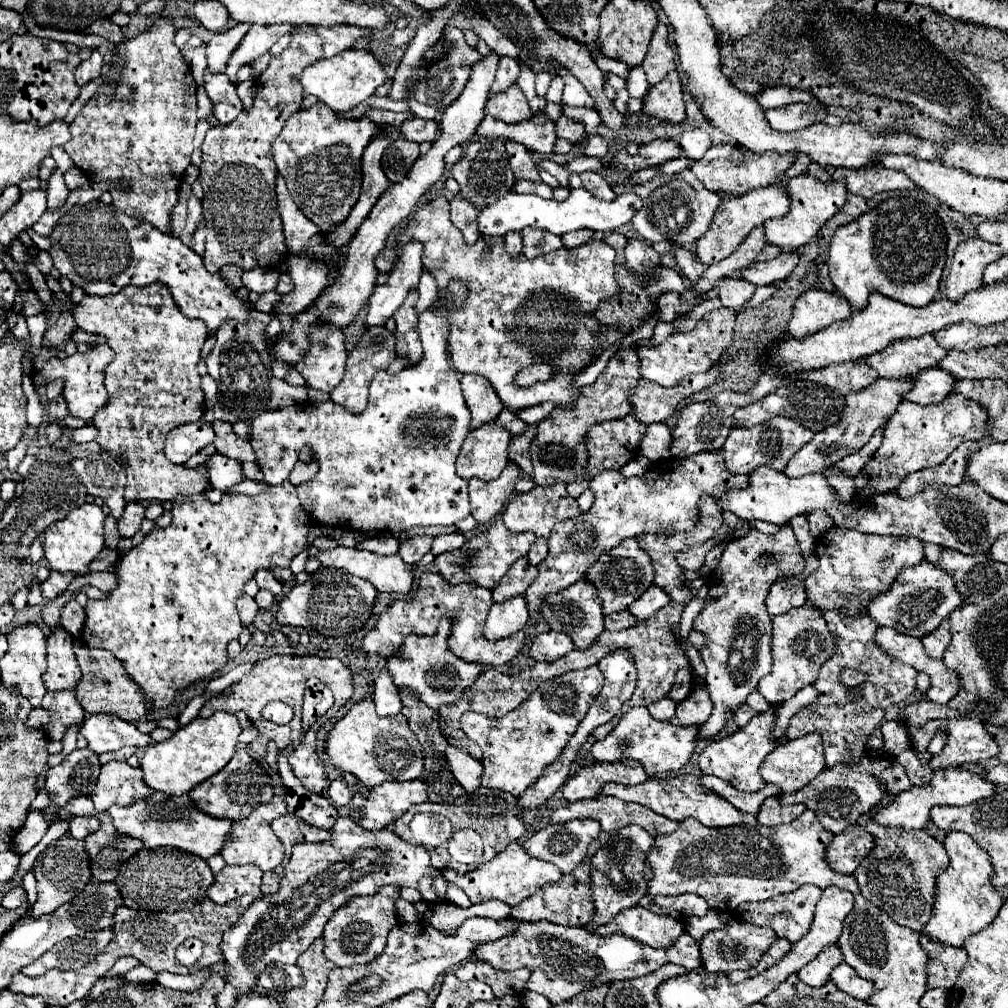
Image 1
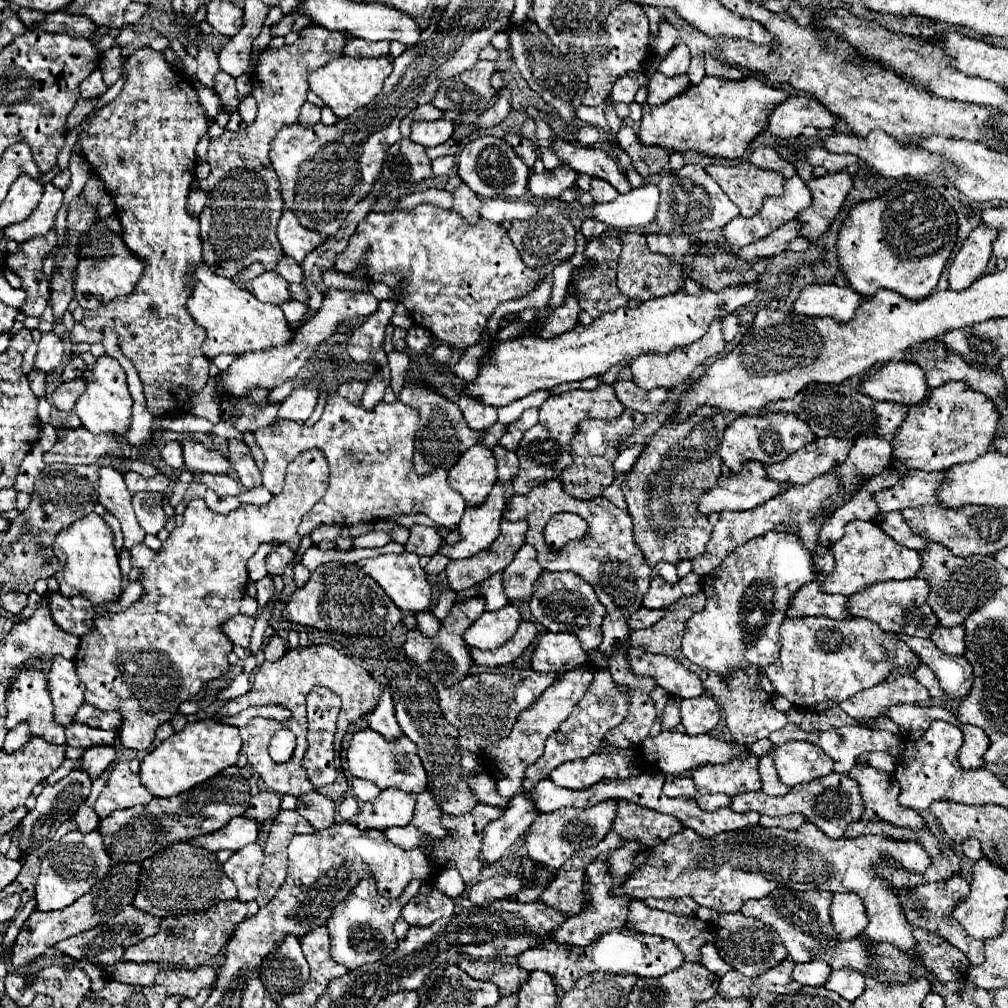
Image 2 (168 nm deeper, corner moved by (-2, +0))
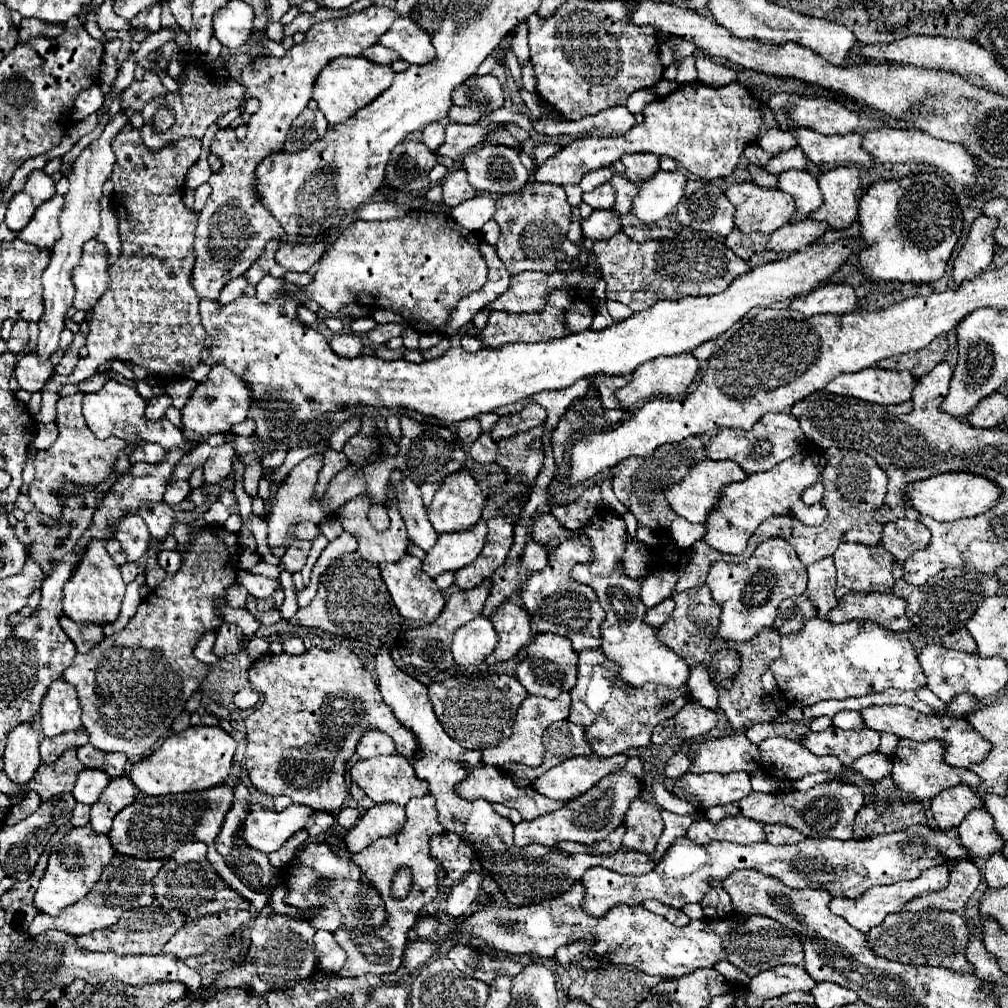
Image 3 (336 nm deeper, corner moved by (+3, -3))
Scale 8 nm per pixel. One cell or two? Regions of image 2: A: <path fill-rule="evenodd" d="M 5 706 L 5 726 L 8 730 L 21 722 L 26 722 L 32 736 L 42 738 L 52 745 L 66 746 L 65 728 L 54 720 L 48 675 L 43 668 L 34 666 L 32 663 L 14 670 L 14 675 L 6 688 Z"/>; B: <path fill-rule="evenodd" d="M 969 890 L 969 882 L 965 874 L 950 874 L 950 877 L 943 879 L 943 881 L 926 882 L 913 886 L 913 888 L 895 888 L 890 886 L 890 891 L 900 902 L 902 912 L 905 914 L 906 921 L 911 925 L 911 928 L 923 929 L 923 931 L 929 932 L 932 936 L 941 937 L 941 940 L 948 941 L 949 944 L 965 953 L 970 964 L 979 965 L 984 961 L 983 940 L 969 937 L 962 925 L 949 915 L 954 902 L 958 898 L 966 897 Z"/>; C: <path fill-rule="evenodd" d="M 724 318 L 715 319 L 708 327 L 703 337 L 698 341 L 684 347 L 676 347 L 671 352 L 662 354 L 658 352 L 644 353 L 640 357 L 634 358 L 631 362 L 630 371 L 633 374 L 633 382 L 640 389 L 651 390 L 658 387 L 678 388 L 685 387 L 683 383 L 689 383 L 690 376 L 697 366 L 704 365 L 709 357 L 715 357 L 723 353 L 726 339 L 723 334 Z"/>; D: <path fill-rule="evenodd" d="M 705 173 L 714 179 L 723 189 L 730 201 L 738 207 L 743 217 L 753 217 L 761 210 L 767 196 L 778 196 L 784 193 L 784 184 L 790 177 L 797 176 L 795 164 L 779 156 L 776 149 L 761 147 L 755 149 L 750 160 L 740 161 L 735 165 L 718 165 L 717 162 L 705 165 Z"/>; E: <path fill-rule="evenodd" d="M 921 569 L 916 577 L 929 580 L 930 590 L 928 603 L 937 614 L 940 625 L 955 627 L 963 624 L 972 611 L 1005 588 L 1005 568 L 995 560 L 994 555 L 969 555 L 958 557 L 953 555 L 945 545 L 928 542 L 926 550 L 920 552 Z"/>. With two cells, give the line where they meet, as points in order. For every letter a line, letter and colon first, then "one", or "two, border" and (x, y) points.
A: one
B: one
C: one
D: two, border (749, 160), (762, 168), (776, 170), (785, 180)
E: one

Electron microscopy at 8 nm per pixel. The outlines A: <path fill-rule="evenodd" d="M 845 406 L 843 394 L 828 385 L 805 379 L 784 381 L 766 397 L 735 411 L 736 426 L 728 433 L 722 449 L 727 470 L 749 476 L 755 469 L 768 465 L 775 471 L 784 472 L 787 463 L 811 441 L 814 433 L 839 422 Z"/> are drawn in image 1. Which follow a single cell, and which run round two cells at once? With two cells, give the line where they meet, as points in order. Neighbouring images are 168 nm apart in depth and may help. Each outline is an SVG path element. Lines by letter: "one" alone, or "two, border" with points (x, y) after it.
A: two, border (736, 426), (746, 427), (773, 416), (781, 415), (796, 420), (813, 433)

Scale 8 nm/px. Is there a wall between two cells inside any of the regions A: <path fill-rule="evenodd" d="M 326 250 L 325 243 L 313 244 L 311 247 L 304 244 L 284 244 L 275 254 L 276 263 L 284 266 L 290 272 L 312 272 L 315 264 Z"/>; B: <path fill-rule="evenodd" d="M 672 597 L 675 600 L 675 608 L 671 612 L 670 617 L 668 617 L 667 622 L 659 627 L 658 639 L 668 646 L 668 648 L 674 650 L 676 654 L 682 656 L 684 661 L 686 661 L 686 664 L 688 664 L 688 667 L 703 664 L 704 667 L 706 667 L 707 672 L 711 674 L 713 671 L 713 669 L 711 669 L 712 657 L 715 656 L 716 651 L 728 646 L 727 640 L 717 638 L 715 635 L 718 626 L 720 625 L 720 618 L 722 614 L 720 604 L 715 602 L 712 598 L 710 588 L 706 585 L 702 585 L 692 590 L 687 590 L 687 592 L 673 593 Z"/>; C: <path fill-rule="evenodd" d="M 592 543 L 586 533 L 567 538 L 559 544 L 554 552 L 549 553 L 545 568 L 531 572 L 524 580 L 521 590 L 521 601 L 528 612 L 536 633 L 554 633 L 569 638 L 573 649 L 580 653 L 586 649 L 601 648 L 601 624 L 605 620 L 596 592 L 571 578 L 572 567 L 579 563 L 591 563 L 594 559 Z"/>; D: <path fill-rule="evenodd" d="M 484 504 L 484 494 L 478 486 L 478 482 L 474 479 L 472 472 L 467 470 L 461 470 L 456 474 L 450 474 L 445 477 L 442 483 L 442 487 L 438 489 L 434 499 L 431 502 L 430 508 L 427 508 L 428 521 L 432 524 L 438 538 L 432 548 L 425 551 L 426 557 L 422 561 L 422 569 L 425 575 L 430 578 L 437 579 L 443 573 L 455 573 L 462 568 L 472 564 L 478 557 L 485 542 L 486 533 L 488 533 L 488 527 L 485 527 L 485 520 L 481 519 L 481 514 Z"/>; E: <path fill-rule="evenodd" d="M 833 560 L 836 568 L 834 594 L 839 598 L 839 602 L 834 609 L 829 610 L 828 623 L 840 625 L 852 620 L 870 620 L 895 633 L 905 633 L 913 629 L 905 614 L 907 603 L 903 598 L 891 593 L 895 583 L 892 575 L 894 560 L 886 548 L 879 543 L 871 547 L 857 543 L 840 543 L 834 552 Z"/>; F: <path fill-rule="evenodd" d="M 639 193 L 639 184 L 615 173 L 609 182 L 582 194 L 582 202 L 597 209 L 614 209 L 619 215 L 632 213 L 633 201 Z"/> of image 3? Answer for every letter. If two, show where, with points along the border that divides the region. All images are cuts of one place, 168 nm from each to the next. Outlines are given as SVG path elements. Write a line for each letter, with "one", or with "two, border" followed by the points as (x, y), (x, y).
A: one
B: one
C: one
D: two, border (481, 519), (469, 529), (438, 535)
E: two, border (890, 593), (873, 591), (869, 594), (862, 594), (858, 591), (852, 591), (839, 599)
F: two, border (608, 183), (615, 189), (616, 198), (612, 206), (613, 208)

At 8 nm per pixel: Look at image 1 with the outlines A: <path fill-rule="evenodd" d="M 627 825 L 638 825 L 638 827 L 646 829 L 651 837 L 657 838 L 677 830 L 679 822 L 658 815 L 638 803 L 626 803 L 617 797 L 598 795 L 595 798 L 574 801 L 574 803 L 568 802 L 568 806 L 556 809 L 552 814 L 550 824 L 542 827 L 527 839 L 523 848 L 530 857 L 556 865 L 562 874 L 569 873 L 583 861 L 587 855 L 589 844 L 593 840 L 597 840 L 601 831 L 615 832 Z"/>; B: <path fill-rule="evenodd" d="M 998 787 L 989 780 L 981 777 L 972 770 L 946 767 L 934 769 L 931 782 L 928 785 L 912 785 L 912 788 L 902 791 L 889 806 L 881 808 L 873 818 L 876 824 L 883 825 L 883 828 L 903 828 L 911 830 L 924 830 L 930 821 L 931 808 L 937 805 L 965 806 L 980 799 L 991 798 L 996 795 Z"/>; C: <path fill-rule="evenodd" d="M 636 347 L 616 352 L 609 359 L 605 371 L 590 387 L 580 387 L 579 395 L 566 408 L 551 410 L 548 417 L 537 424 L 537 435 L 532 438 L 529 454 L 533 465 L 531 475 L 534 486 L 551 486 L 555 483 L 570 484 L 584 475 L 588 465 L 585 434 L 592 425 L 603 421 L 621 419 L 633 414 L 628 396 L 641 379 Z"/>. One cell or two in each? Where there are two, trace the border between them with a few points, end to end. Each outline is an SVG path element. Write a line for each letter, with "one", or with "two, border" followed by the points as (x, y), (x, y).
A: two, border (550, 823), (589, 817), (594, 818), (602, 830)
B: one
C: one

